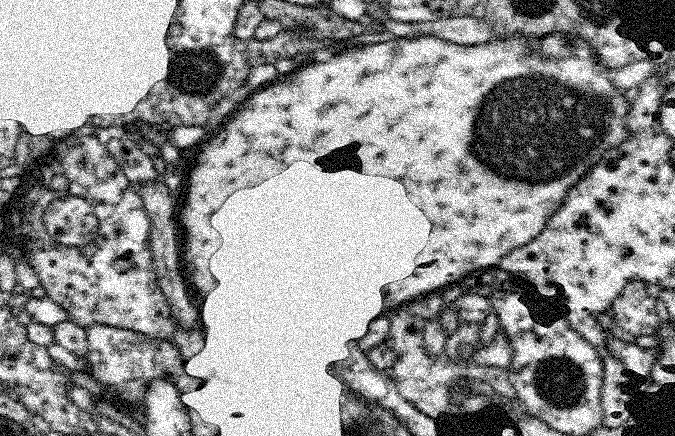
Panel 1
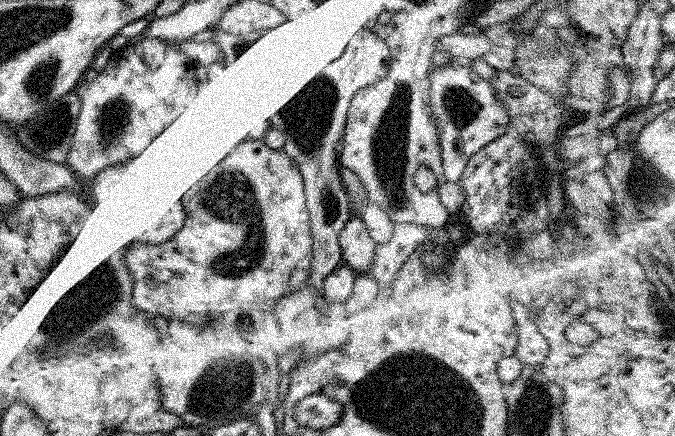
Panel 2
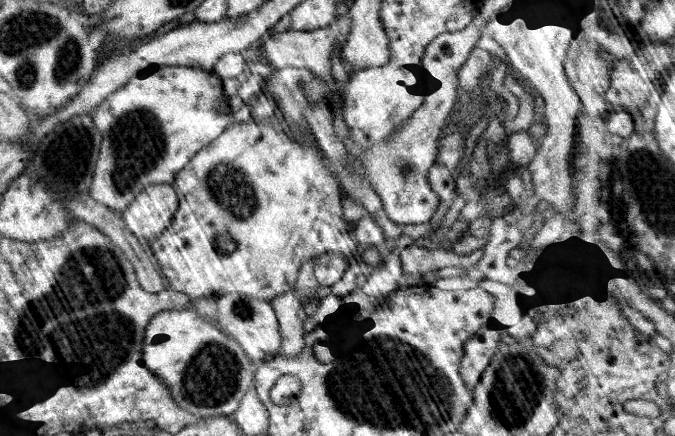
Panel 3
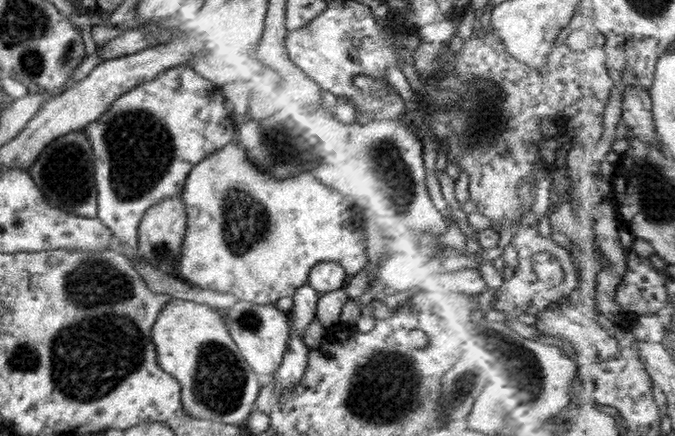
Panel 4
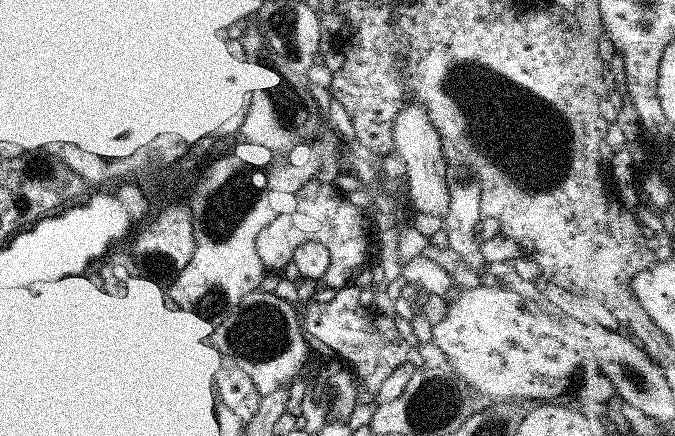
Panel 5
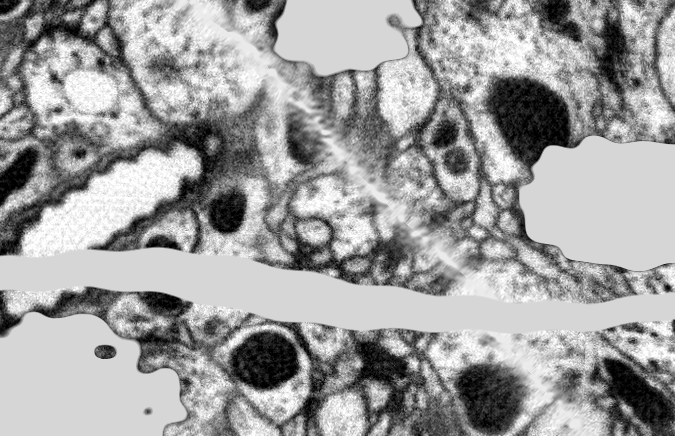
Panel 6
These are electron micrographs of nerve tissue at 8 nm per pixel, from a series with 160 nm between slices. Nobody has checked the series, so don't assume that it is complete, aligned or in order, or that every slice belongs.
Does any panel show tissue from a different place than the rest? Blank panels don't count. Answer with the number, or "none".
1

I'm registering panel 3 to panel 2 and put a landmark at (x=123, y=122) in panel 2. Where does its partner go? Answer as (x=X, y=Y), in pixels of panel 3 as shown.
(x=150, y=141)

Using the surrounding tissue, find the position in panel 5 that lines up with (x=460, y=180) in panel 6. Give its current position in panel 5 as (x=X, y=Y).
(x=465, y=199)

